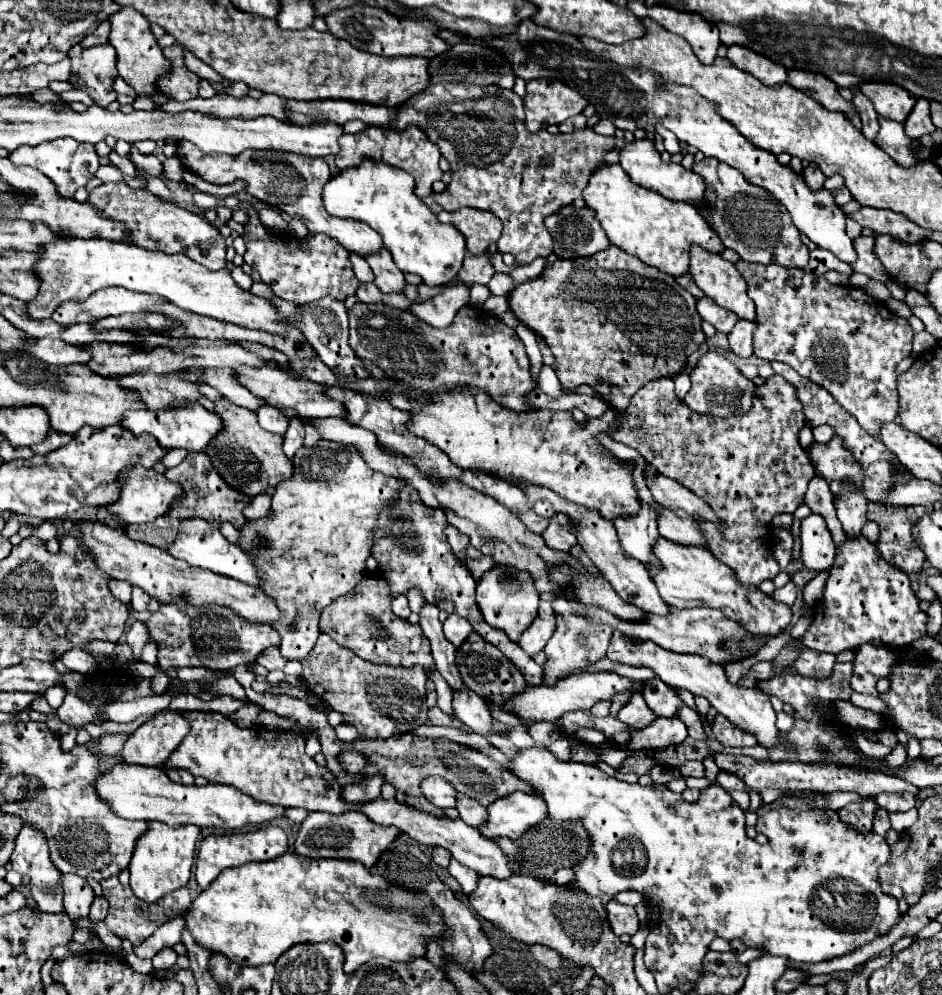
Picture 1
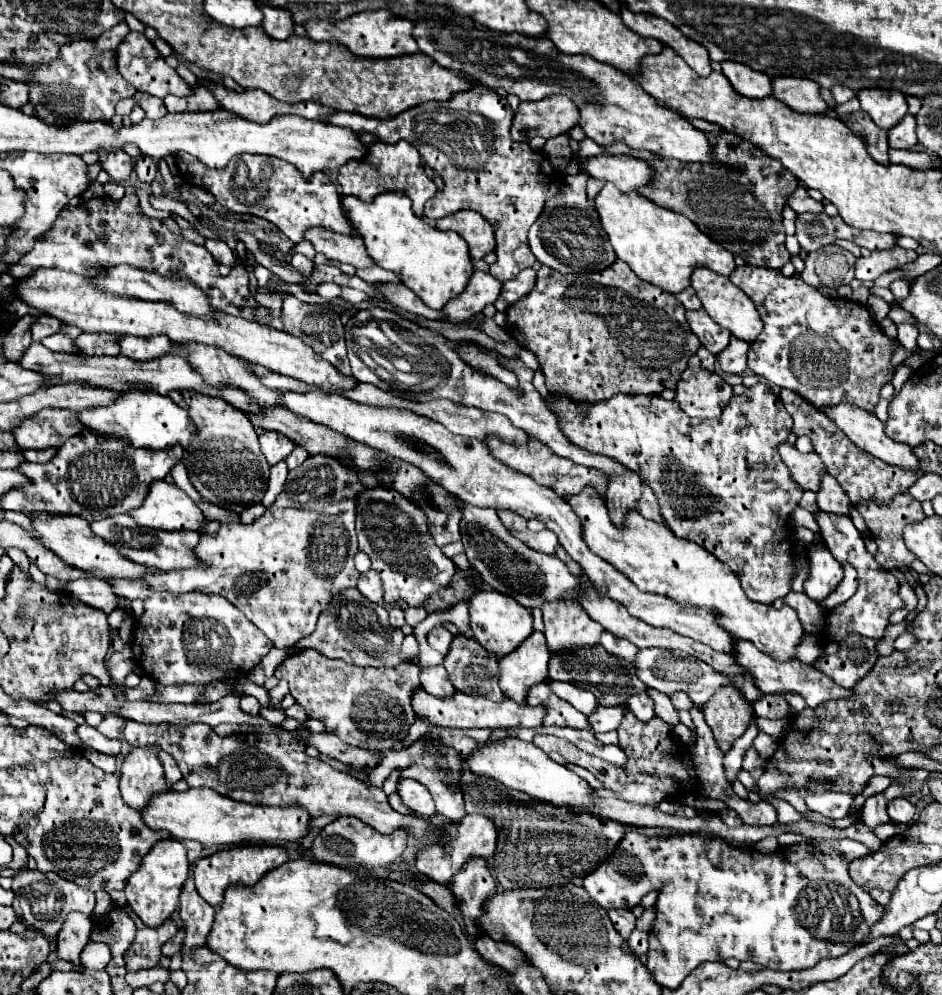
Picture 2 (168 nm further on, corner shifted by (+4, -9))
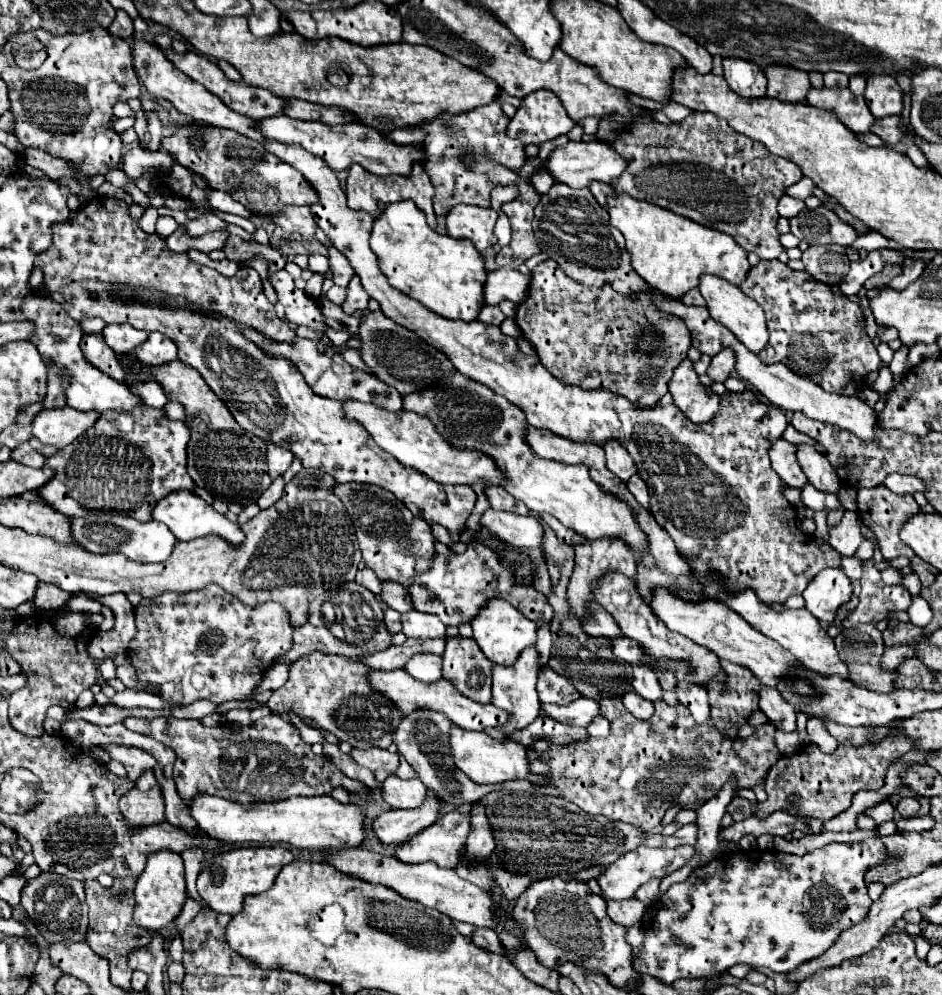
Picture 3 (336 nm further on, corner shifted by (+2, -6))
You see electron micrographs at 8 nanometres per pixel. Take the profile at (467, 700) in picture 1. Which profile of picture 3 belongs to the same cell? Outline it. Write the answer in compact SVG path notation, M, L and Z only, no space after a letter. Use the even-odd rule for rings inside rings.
M419 653L407 661L405 671L423 683L433 683L443 677L441 673L441 657L431 653Z

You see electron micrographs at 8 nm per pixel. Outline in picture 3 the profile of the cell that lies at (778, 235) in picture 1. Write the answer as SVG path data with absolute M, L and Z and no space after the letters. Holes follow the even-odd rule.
M695 111L683 121L671 125L663 125L657 121L649 125L649 121L637 121L637 125L625 127L611 145L613 149L617 149L617 153L621 153L621 157L629 161L629 169L625 169L625 173L617 181L613 181L615 191L629 193L635 199L659 205L677 215L689 217L695 223L727 233L745 251L753 251L761 259L777 259L785 251L777 231L777 201L785 195L787 187L803 179L801 169L793 165L789 159L769 153L761 143L737 133L715 115L703 115Z

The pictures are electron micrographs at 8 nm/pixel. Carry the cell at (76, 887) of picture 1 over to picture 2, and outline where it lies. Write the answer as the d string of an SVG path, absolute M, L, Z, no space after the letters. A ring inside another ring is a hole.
M71 912L57 936L57 956L61 960L71 962L73 970L83 972L79 954L89 942L89 932L91 932L91 918L79 912Z

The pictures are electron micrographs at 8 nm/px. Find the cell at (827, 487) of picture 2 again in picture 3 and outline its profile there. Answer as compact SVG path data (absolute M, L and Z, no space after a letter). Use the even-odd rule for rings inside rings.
M797 445L797 459L813 487L825 493L839 493L841 481L833 465L829 465L829 461L823 457L823 453L815 451L813 445Z

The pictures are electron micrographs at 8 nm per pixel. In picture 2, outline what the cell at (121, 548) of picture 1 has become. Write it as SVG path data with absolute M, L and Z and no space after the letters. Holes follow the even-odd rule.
M39 512L39 516L31 516L31 526L33 526L37 538L43 542L45 548L55 552L69 566L75 566L75 568L81 568L85 572L91 572L99 580L137 578L137 576L141 576L145 572L151 572L149 568L145 568L141 564L135 564L135 562L127 560L125 556L121 556L115 550L115 546L111 546L109 542L97 538L91 532L89 522L83 520L81 516L47 516L47 512Z

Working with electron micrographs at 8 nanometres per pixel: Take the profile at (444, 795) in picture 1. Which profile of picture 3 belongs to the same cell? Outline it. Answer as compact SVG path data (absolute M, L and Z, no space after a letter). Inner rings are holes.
M389 775L381 785L383 799L395 809L413 809L425 803L427 789L419 779L399 779Z

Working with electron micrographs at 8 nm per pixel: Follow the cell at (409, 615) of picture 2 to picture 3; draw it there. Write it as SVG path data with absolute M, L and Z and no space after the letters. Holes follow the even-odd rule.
M383 583L383 601L399 611L399 613L409 613L413 609L413 603L411 603L411 597L409 593L405 593L405 589L401 589L401 585L389 585L389 583Z

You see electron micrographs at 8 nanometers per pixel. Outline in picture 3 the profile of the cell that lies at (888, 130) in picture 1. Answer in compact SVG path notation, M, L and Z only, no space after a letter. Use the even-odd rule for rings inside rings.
M811 89L807 95L807 103L821 109L833 109L839 119L853 129L855 133L869 133L875 117L869 113L863 97L855 97L849 89Z

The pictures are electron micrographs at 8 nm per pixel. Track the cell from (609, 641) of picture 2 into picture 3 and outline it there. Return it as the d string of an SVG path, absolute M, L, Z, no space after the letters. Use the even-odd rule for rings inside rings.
M593 605L593 617L589 617L589 621L585 621L583 629L595 637L609 637L609 639L623 637L619 625L613 621L609 611L605 611L601 605Z

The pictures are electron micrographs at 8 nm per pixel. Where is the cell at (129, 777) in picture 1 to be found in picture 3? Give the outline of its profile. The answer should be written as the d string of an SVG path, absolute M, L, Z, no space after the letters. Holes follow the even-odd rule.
M197 795L187 805L197 827L221 843L289 843L297 849L357 847L363 841L363 815L357 805L343 805L329 795L291 797L273 803L237 803L211 795Z

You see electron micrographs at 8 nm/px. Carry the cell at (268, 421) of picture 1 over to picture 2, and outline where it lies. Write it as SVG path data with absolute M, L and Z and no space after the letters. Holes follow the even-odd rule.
M263 430L259 434L259 444L261 444L263 456L267 458L267 462L271 466L277 464L279 460L285 460L295 448L295 444L291 440L287 440L287 436L283 436L279 432L271 432L271 430Z

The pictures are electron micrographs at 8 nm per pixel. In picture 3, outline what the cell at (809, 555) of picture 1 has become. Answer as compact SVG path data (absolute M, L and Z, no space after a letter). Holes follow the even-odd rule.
M841 567L837 569L823 569L817 573L807 589L803 591L805 607L821 621L831 623L835 619L837 607L851 599L853 587L851 579L845 575Z

